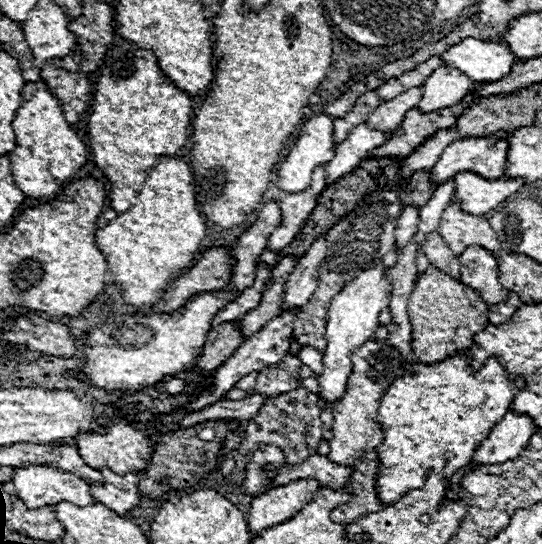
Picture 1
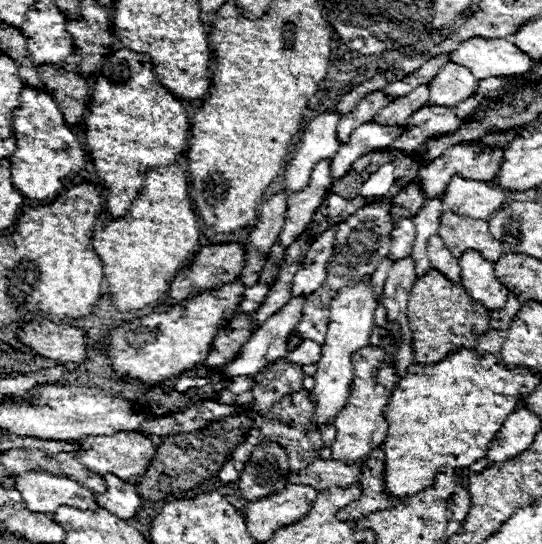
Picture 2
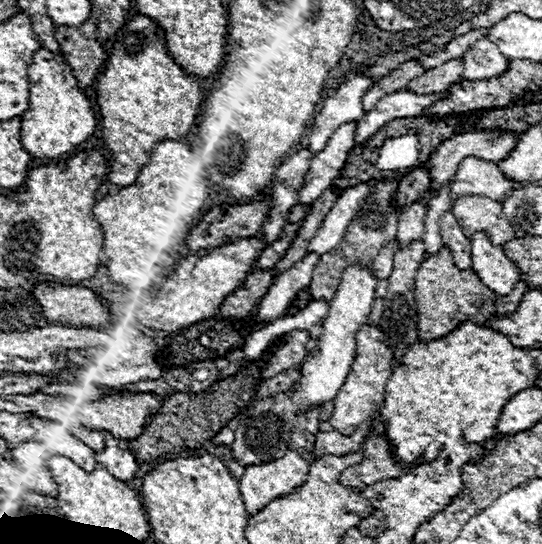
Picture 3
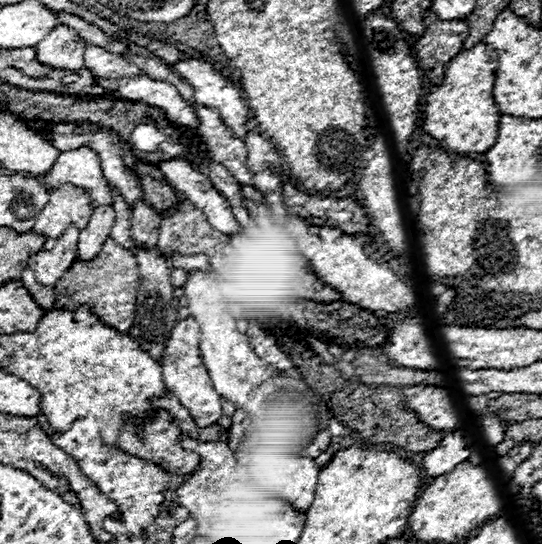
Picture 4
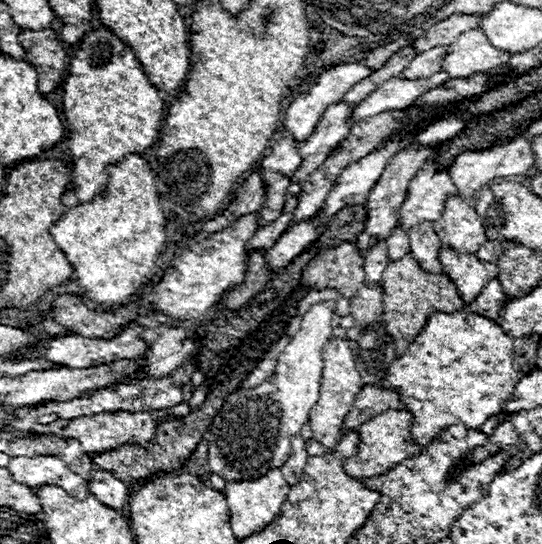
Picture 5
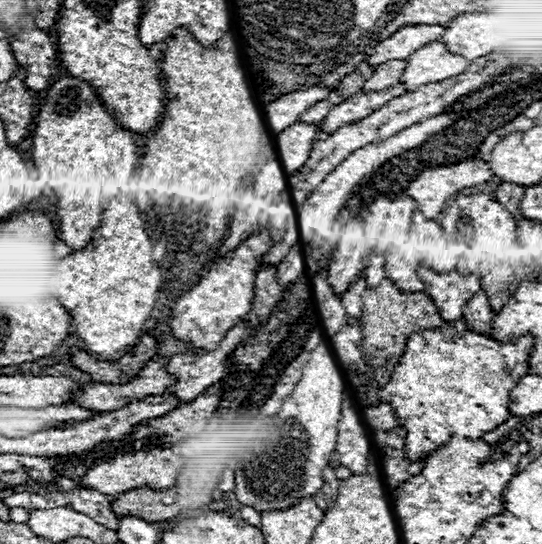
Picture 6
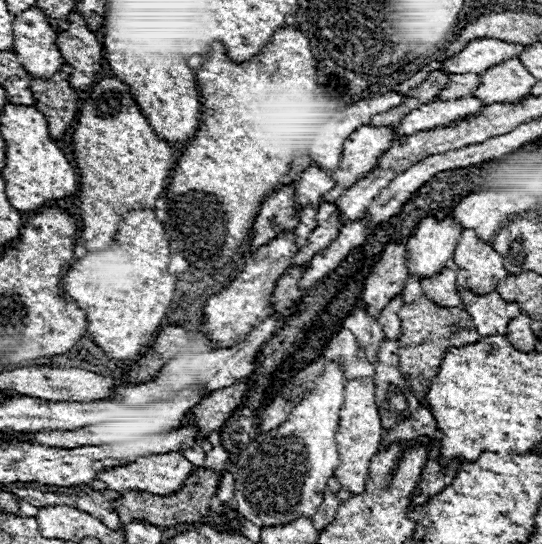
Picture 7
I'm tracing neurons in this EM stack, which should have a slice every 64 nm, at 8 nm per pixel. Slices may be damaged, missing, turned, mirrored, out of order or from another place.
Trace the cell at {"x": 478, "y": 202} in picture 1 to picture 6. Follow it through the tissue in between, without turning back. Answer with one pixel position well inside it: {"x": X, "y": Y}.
{"x": 387, "y": 222}

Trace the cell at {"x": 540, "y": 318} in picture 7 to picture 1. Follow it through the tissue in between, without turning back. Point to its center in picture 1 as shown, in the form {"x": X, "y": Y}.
{"x": 535, "y": 283}

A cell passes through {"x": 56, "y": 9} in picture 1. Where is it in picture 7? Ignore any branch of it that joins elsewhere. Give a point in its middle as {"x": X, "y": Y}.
{"x": 34, "y": 37}

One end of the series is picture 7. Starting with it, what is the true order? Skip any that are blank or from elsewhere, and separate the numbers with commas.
7, 6, 5, 4, 3, 2, 1

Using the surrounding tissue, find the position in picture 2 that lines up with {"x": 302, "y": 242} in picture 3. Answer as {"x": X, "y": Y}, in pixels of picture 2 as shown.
{"x": 292, "y": 277}

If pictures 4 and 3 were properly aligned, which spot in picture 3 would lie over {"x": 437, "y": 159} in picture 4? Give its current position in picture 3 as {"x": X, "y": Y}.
{"x": 76, "y": 166}

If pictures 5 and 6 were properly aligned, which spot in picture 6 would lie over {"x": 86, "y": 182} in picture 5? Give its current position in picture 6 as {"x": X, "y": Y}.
{"x": 78, "y": 226}

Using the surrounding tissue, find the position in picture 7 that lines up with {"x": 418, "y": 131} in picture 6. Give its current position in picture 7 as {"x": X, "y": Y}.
{"x": 477, "y": 147}

